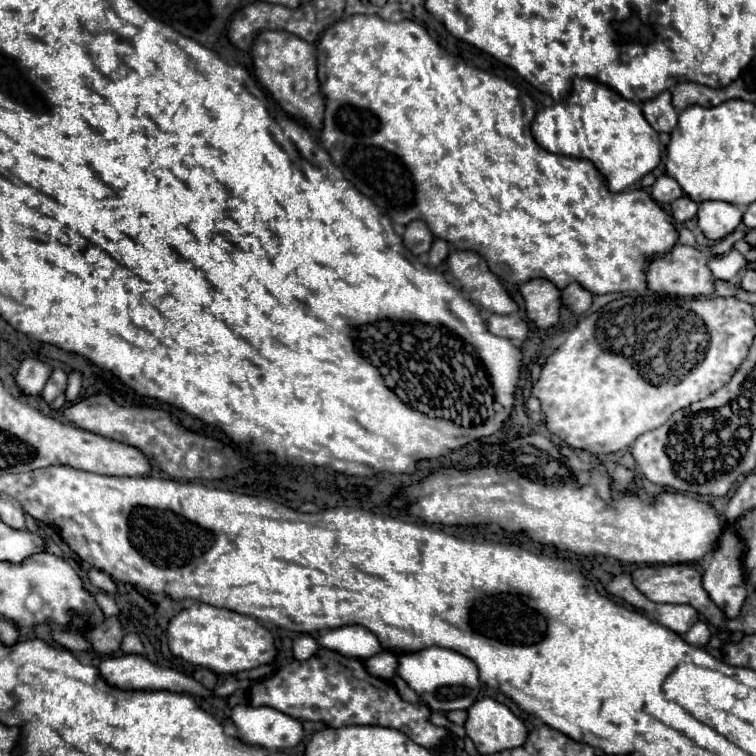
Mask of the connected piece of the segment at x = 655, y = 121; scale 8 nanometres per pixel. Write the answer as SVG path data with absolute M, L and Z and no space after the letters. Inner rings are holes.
M664 91L664 93L660 93L658 97L654 97L652 101L646 101L646 103L642 105L644 117L648 117L648 123L650 123L656 131L666 131L666 133L670 133L670 131L676 127L678 113L676 113L676 109L672 107L670 99L672 99L670 91Z

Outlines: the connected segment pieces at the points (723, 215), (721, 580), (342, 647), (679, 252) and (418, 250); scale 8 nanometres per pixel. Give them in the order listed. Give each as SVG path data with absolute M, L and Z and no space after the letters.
M704 201L698 207L698 229L706 239L718 241L742 223L744 209L726 201Z
M726 531L720 539L718 549L712 553L708 569L702 577L706 593L726 619L740 615L740 609L748 595L746 577L740 563L742 551L742 541L734 533Z
M360 625L332 629L326 635L318 637L318 643L326 649L344 653L346 657L358 657L358 659L368 659L384 651L378 637Z
M676 245L672 253L664 257L656 257L646 271L648 277L648 289L654 293L664 295L676 295L676 297L710 297L714 293L714 277L708 267L708 261L712 259L712 251L704 253L694 247Z
M412 221L412 223L406 227L404 245L406 245L414 255L428 253L432 241L434 241L434 235L430 233L430 229L428 229L422 221Z

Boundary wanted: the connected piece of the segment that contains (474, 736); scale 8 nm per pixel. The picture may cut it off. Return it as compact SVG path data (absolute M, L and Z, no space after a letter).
M490 697L476 701L476 705L468 709L464 729L482 755L520 747L528 737L522 719Z

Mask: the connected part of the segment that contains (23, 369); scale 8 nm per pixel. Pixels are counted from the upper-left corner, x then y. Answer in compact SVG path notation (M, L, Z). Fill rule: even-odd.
M24 359L18 367L18 373L16 373L16 383L20 385L20 389L28 395L40 395L48 377L50 377L50 367L40 361L40 359Z

